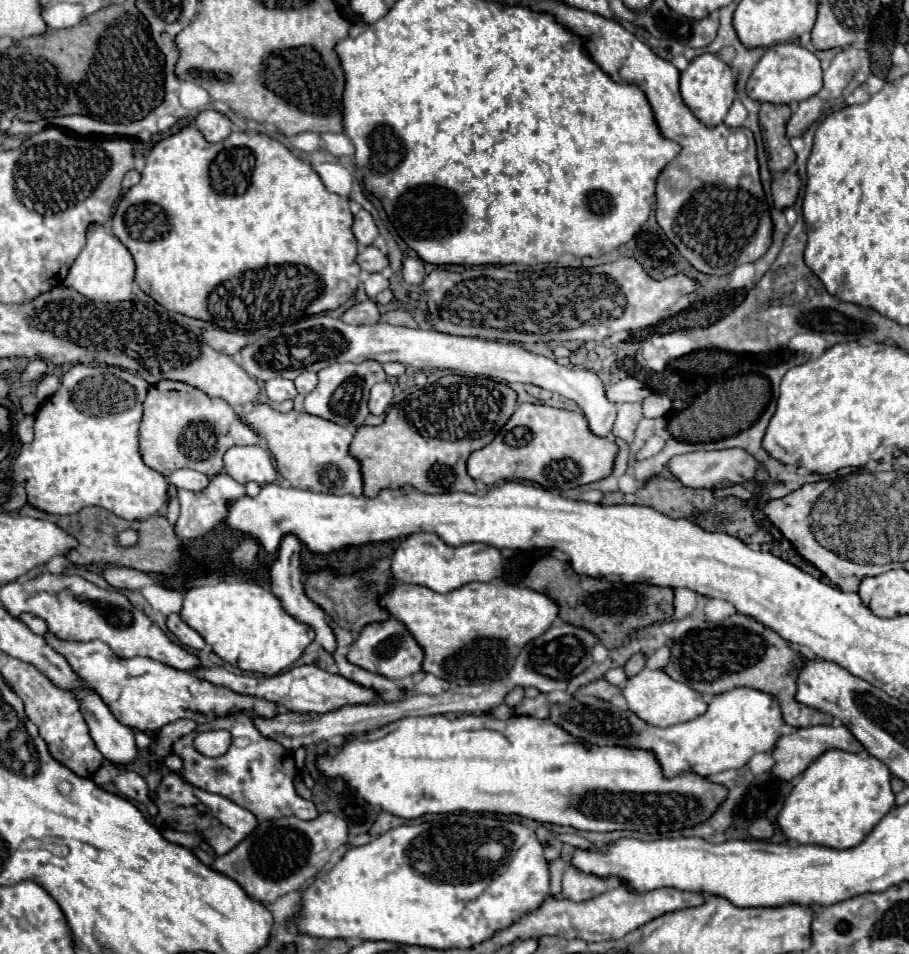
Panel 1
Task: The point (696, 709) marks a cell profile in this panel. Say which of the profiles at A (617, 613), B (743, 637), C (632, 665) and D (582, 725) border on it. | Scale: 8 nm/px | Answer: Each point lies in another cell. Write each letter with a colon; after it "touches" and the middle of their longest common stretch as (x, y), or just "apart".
A: apart
B: touches (684, 684)
C: touches (636, 673)
D: touches (665, 726)

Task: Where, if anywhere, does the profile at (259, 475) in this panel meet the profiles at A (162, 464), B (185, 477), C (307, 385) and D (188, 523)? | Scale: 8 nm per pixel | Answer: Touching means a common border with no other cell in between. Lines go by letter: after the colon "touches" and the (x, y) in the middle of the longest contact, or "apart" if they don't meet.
A: touches (233, 446)
B: apart
C: apart
D: touches (234, 478)

